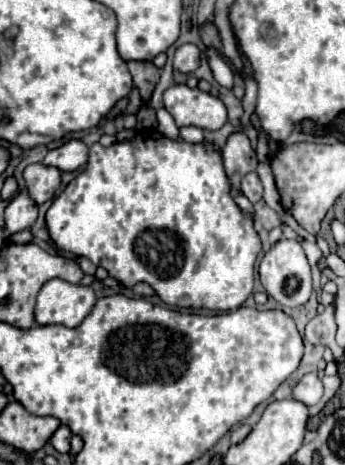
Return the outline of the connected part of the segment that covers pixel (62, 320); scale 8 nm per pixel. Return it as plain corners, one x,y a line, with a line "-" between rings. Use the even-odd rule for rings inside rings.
50,279
38,293
36,321
38,325
76,327
90,315
94,303
96,295
92,287

